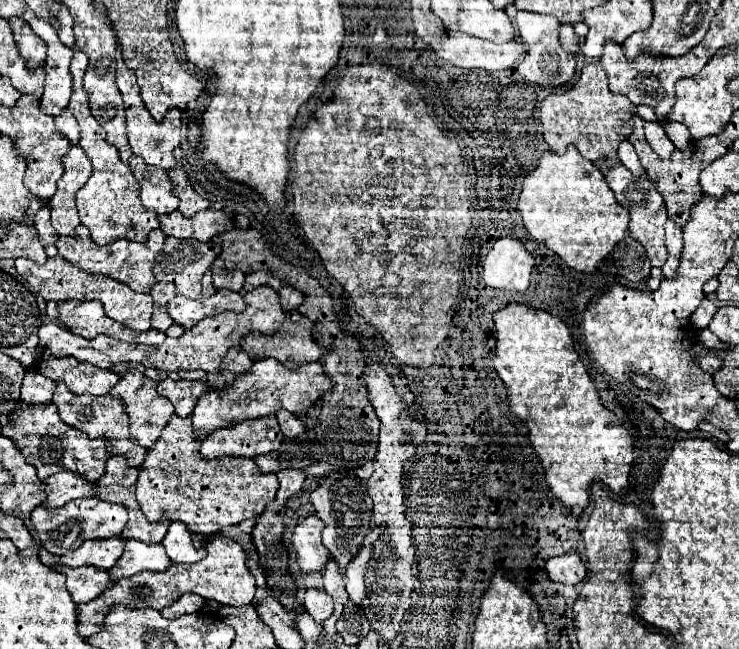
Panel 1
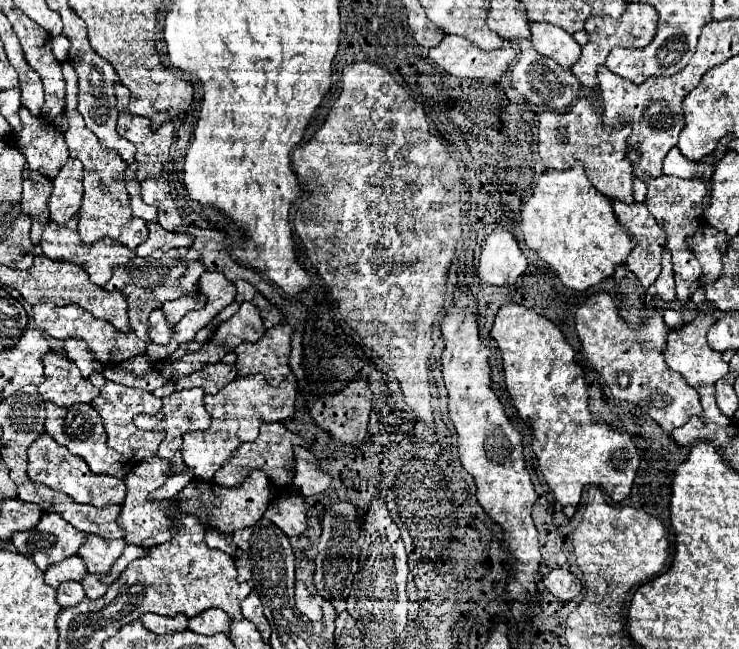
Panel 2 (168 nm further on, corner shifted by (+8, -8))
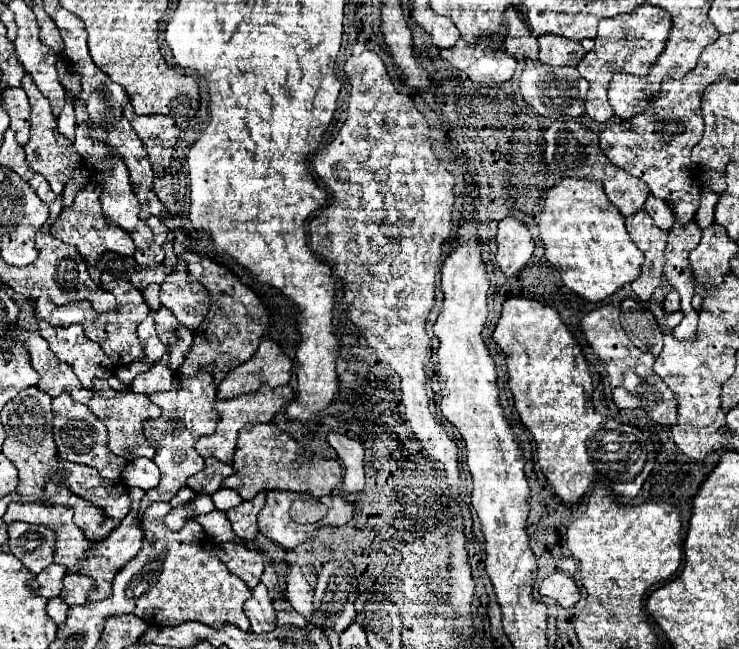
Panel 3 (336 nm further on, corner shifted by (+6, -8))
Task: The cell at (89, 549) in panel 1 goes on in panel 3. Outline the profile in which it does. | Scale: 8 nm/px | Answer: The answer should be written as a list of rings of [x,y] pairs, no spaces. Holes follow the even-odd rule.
[[[48,565],[42,573],[38,573],[34,577],[34,581],[30,583],[30,587],[40,597],[46,597],[46,599],[58,597],[60,595],[60,589],[62,589],[64,575],[66,575],[66,569],[62,565]]]

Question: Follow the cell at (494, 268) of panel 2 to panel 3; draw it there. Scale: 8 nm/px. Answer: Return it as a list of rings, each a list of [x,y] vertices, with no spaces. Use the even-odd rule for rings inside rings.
[[[514,217],[504,219],[504,227],[498,227],[498,253],[496,261],[506,277],[516,275],[522,271],[526,261],[534,251],[534,239],[524,223]]]

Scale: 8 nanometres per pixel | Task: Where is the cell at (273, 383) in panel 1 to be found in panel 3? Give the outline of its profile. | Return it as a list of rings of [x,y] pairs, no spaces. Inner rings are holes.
[[[262,385],[256,393],[250,393],[250,395],[240,395],[240,397],[234,397],[234,399],[228,399],[228,401],[216,401],[214,407],[220,415],[218,419],[218,425],[216,425],[216,431],[208,437],[202,437],[196,441],[196,451],[204,457],[204,455],[210,455],[218,461],[224,461],[224,463],[232,463],[232,457],[234,457],[234,451],[236,451],[236,439],[238,439],[238,433],[240,429],[244,429],[246,425],[256,425],[256,423],[268,423],[272,421],[274,413],[280,411],[288,401],[292,401],[292,389],[288,385],[284,387],[276,387],[276,389],[270,389],[268,385]]]

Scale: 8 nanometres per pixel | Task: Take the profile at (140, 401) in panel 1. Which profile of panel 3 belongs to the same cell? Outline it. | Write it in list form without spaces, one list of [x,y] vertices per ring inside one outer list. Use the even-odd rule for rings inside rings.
[[[96,381],[94,385],[94,395],[88,403],[90,411],[100,417],[100,421],[108,427],[108,449],[112,453],[116,453],[118,457],[126,459],[126,461],[134,461],[138,457],[154,457],[154,449],[152,445],[146,441],[144,431],[142,431],[142,421],[144,419],[154,419],[160,415],[160,407],[156,407],[146,395],[138,395],[138,393],[120,393],[110,389],[104,381]]]

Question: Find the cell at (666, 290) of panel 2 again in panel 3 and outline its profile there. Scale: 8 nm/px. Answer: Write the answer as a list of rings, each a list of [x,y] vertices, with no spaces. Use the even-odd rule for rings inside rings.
[[[672,289],[664,299],[664,313],[668,315],[668,313],[676,313],[676,311],[680,311],[680,297],[678,297],[678,291]]]

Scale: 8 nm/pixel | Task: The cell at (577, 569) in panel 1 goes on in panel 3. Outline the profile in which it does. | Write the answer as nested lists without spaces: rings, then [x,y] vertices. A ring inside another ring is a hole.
[[[552,573],[544,577],[540,585],[540,595],[552,597],[562,607],[572,607],[580,599],[580,589],[572,577],[564,573]]]

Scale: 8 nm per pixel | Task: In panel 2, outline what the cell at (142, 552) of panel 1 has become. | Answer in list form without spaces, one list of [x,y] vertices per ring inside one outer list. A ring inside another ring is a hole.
[[[86,535],[86,541],[80,547],[78,555],[86,561],[88,573],[106,577],[124,549],[126,549],[126,541],[122,539],[112,541],[112,539],[102,539],[96,535]]]

